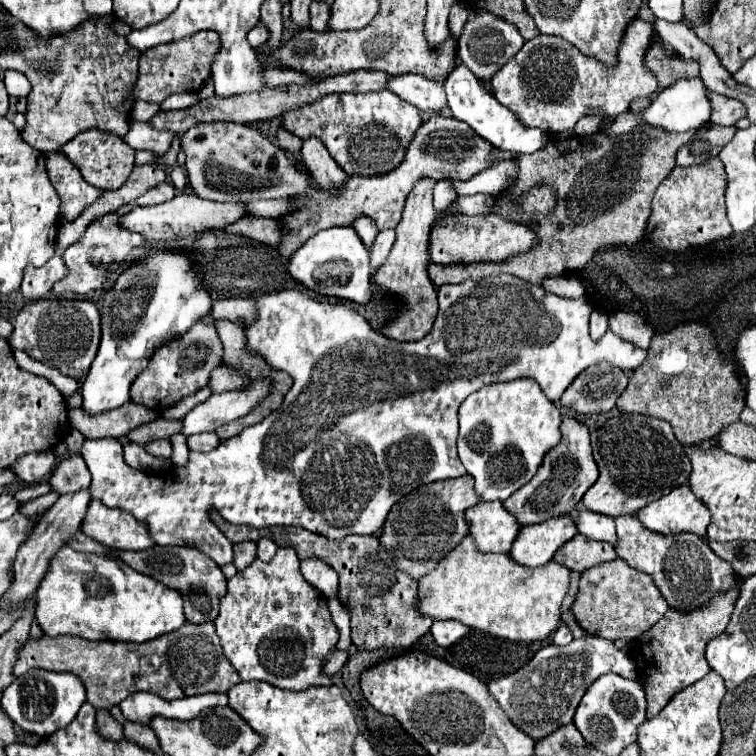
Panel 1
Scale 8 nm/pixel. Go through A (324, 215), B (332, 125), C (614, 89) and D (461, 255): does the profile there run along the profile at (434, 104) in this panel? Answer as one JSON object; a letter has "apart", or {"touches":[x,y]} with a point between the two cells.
{"A":{"touches":[438,112]},"B":{"touches":[405,100]},"C":"apart","D":"apart"}

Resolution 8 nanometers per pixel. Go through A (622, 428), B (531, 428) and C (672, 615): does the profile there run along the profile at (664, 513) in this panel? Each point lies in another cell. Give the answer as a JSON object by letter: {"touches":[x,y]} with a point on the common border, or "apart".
{"A":{"touches":[662,496]},"B":"apart","C":"apart"}

